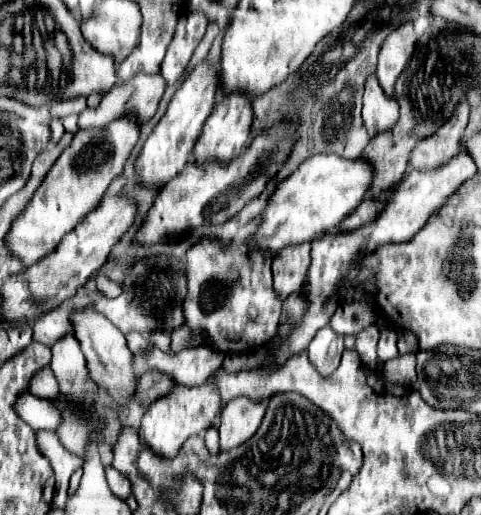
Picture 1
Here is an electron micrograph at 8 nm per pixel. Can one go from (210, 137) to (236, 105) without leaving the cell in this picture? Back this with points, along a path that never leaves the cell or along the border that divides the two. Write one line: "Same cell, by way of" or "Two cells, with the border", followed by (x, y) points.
Same cell, by way of (218, 131)

